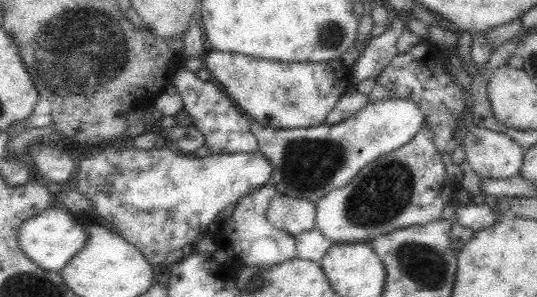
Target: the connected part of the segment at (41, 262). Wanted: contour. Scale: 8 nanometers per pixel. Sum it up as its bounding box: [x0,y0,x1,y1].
[17,206,88,272]

